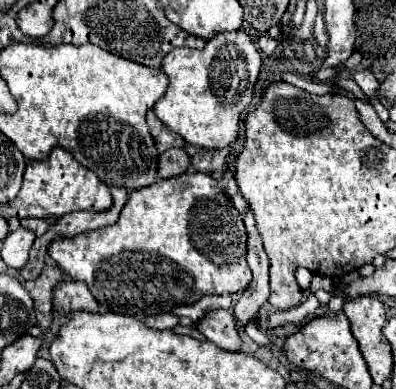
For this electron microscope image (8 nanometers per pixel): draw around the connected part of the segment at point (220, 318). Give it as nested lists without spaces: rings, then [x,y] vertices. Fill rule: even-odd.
[[[208,310],[206,316],[196,322],[196,330],[204,334],[206,340],[214,342],[216,346],[228,352],[236,352],[242,344],[236,330],[236,320],[228,310]]]

